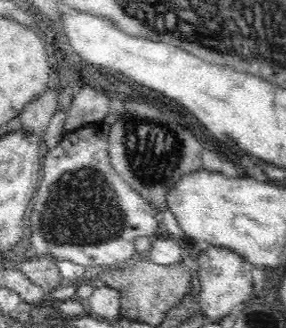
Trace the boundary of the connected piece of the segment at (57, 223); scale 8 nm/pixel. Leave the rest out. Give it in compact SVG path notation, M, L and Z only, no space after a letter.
M102 120L87 124L76 131L64 133L62 141L51 150L45 150L42 159L44 177L30 203L27 215L28 247L25 261L49 255L53 261L67 259L84 267L100 265L113 268L131 263L137 258L134 240L140 236L154 238L158 227L158 210L135 189L132 189L113 168L109 156L109 133L111 125Z

